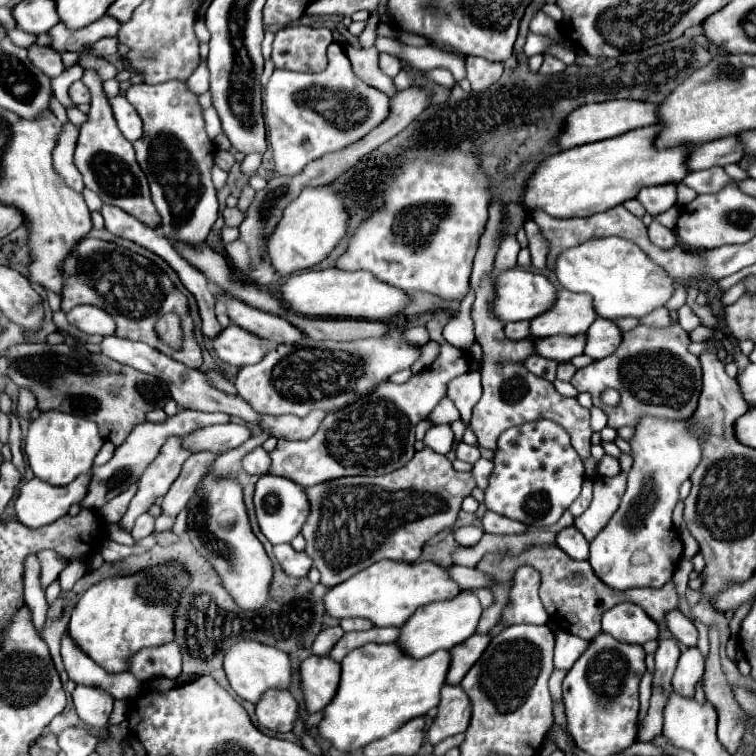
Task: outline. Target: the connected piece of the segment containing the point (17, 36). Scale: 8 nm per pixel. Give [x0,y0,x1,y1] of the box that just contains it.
[7,29,37,48]

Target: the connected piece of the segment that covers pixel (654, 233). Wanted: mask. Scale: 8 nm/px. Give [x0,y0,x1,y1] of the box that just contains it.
[649,219,677,249]

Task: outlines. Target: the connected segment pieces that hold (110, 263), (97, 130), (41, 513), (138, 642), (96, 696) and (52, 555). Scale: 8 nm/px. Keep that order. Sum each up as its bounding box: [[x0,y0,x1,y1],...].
[[61,239,203,369],[75,71,161,229],[15,473,91,527],[69,563,189,673],[71,683,113,729],[37,549,67,587]]

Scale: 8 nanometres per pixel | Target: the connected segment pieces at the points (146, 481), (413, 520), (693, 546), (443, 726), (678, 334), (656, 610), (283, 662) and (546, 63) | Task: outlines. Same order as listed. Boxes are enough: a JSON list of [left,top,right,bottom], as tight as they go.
[[119,437,191,533],[303,447,475,587],[673,501,699,559],[427,685,471,745],[571,323,701,429],[477,545,677,639],[223,639,291,705],[539,55,565,75]]

